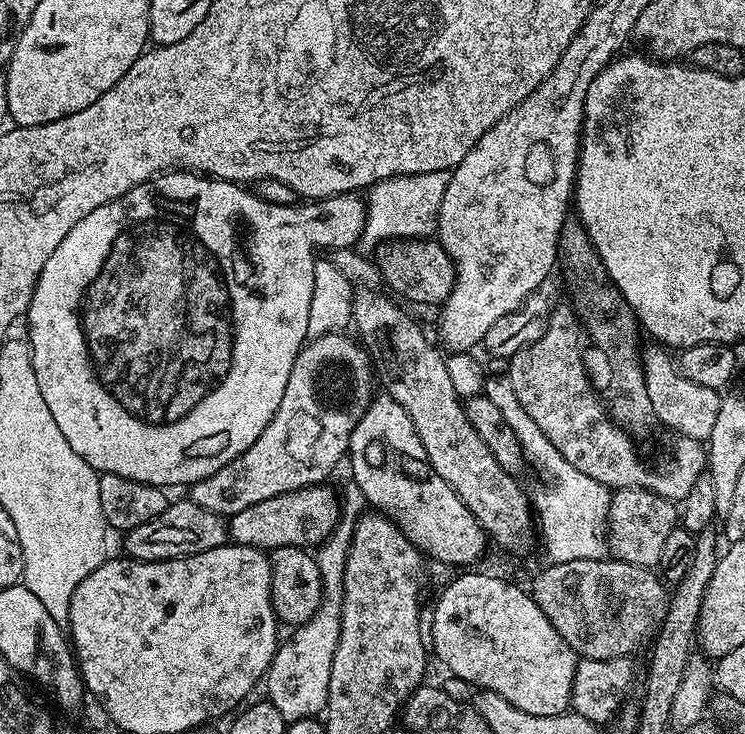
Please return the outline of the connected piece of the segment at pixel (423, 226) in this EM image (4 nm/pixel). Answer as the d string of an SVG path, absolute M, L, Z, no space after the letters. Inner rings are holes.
M427 172L413 176L391 176L389 180L379 180L373 184L366 192L368 213L358 241L359 247L375 249L389 240L431 237L438 228L448 177L448 172Z

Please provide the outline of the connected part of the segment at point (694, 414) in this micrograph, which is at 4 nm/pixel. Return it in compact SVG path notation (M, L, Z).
M652 347L656 348L643 349L642 359L646 392L657 421L661 425L665 424L666 427L673 428L680 436L689 436L701 442L707 441L708 435L714 430L714 422L718 419L721 393L710 386L698 386L698 382L686 378L675 367L668 368L669 353L663 347Z

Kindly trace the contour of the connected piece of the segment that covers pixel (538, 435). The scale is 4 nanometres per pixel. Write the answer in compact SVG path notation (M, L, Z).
M491 376L485 379L482 394L494 402L494 407L506 418L510 430L514 430L516 441L524 451L525 461L540 471L545 484L530 496L534 509L534 520L538 525L538 540L544 543L544 552L551 563L574 562L575 560L603 560L609 551L606 539L608 511L612 505L612 492L605 484L594 482L594 478L582 474L582 470L574 470L558 450L554 450L554 442L538 430L534 418L526 414L522 402L518 402L518 394L514 394L514 386L510 386L507 376Z

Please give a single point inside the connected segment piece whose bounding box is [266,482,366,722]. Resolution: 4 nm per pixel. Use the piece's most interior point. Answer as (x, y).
(298, 679)

